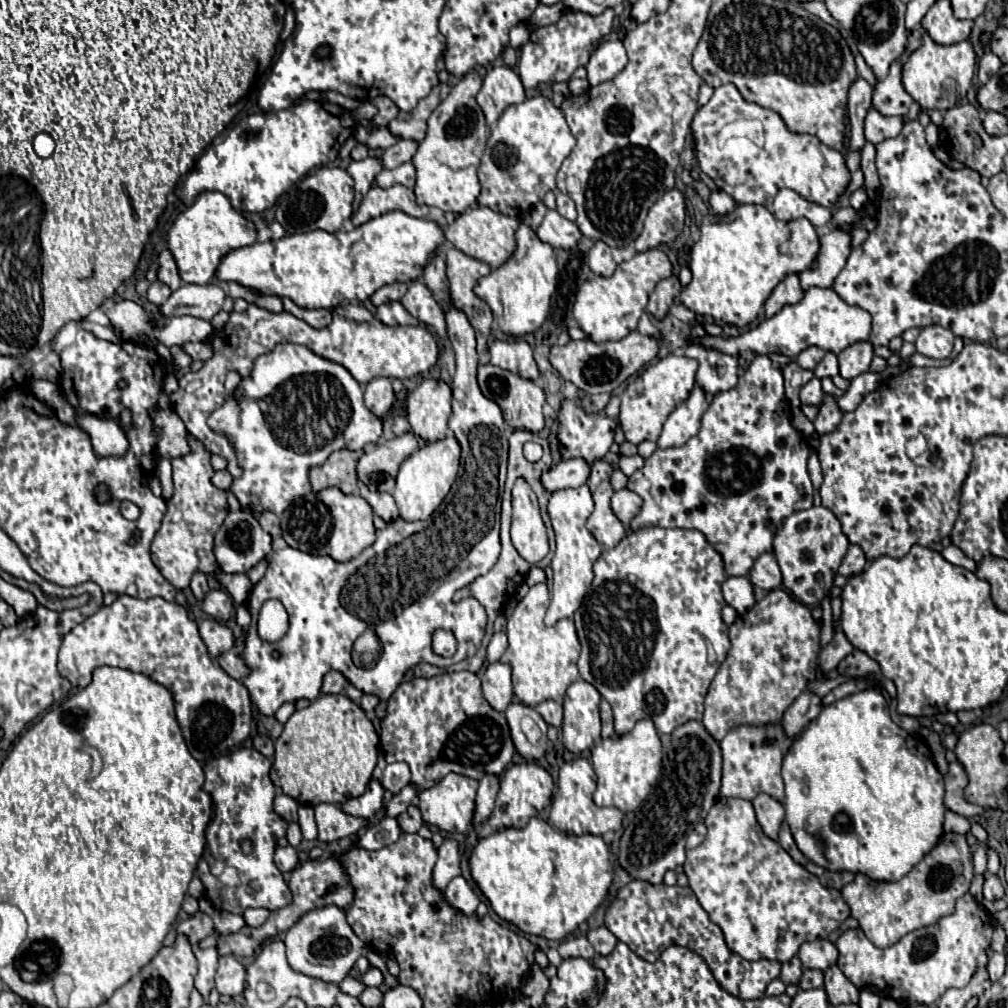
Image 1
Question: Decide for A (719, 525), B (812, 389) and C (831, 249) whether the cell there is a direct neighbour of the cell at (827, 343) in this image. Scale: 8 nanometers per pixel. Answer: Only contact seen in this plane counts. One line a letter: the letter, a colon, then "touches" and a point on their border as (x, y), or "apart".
A: touches (714, 348)
B: apart
C: touches (818, 286)

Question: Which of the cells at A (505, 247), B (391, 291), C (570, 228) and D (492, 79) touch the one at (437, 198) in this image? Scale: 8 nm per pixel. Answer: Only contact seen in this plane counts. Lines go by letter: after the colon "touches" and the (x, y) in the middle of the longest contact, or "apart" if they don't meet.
A: touches (467, 209)
B: apart
C: apart
D: touches (480, 105)

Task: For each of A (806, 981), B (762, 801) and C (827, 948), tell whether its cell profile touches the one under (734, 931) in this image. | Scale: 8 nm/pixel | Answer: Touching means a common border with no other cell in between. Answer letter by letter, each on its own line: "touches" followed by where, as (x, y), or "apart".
A: apart
B: touches (760, 824)
C: touches (809, 940)

